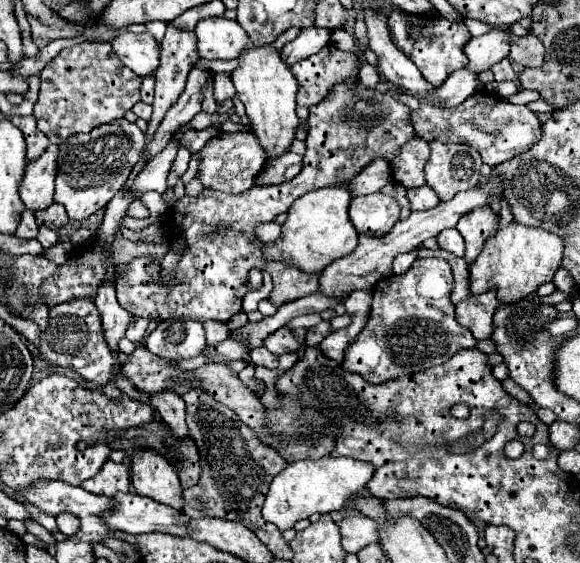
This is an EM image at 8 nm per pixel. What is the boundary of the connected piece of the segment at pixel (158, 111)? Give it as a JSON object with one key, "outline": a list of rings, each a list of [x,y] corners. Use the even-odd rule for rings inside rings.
{"outline":[[[171,24],[167,26],[167,34],[161,42],[161,64],[155,72],[155,102],[153,102],[153,116],[149,120],[149,128],[145,132],[145,138],[151,140],[157,132],[157,126],[161,124],[161,120],[165,118],[167,110],[179,100],[179,94],[185,88],[187,82],[187,74],[189,70],[197,64],[199,60],[199,52],[197,52],[197,36],[193,32],[185,32],[185,30],[177,30]]]}

